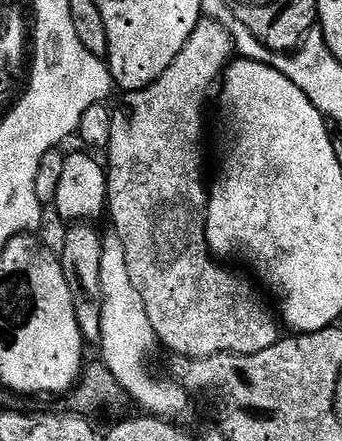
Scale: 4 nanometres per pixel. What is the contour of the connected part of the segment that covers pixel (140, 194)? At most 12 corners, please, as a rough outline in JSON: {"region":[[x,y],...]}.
{"region":[[203,17],[114,110],[106,210],[155,339],[207,358],[280,322],[206,239],[202,133],[235,54]]}

